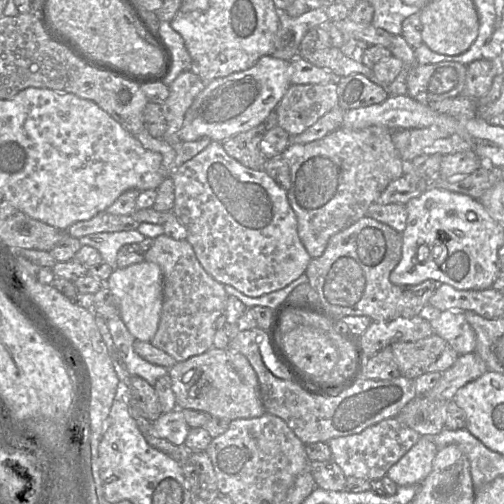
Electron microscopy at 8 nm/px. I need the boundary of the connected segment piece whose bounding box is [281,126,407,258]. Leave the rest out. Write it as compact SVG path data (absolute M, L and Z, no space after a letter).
M380 126L362 130L338 128L325 137L306 144L290 144L283 152L290 169L288 201L296 214L298 235L311 258L319 257L329 238L349 227L366 215L369 206L395 179L407 171L407 164L400 157L391 139L392 131Z

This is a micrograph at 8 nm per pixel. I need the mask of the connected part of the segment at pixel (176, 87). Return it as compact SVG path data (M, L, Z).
M188 70L180 73L169 85L169 96L161 106L167 121L163 139L172 146L183 142L177 136L177 132L183 125L186 111L197 95L203 91L206 83L198 74Z

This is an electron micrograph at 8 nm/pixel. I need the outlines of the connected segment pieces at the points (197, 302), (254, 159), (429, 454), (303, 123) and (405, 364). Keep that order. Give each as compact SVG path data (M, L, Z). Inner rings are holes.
M165 234L157 236L152 247L145 252L145 261L153 262L160 267L163 286L159 326L150 342L177 362L211 349L218 330L216 320L225 313L229 296L225 291L225 285L206 272L187 239L175 240Z
M260 123L246 132L241 132L222 141L223 147L229 156L245 167L264 170L267 159L260 150L260 141L267 131L269 130L265 125Z
M422 435L419 441L387 472L386 476L392 479L398 486L420 485L421 482L430 474L433 460L439 450L434 442L435 435Z
M337 83L292 84L275 112L277 125L289 135L297 135L338 106Z
M435 333L417 341L395 342L390 349L400 374L410 379L428 372L442 373L459 357L450 344Z

